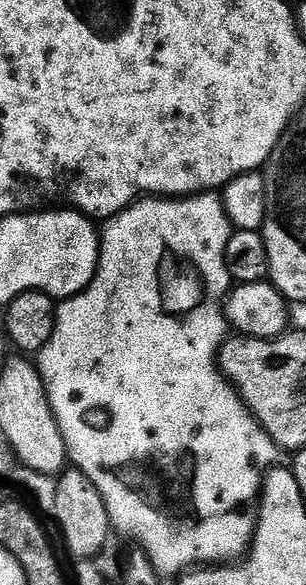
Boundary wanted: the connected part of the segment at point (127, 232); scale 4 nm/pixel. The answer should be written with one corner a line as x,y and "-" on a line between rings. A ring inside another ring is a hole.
196,193
191,197
144,197
124,208
105,227
108,228
105,231
103,228
100,235
100,265
96,268
92,284
57,306
54,333
48,344
38,352
38,370
64,443
68,446
71,462
83,475
90,477
90,481
104,499
108,515
116,515
116,523
120,523
120,527
128,527
128,523
152,523
154,533
142,533
139,536
150,535
150,541
142,544
144,551
152,547
151,553
147,555
172,555
168,547
176,547
176,543
188,543
188,551
184,551
184,555
189,555
193,560
197,558
200,547
213,547
216,551
229,551
230,554
236,555
251,544
254,532
248,525
232,525
232,505
226,507
226,491
228,497
238,497
240,503
254,491
254,487
262,487
256,480
256,475
265,475
269,469
277,466
278,448
266,433
266,429
252,416
251,409
240,398
239,391
224,378
224,372
220,370
218,362
220,348
230,335
225,303
234,283
228,276
224,260
226,245
234,228
228,214
224,212
223,198
216,193
-
156,509
162,511
162,515
156,515

